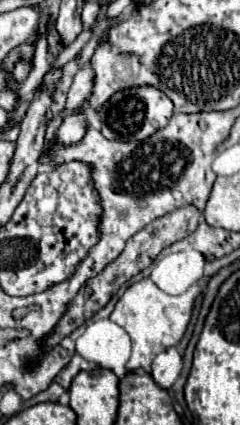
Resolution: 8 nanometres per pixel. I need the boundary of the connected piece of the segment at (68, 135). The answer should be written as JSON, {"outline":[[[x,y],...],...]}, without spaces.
{"outline":[[[74,114],[74,116],[68,116],[64,118],[56,138],[64,144],[76,144],[82,140],[86,132],[86,116],[84,114]]]}

